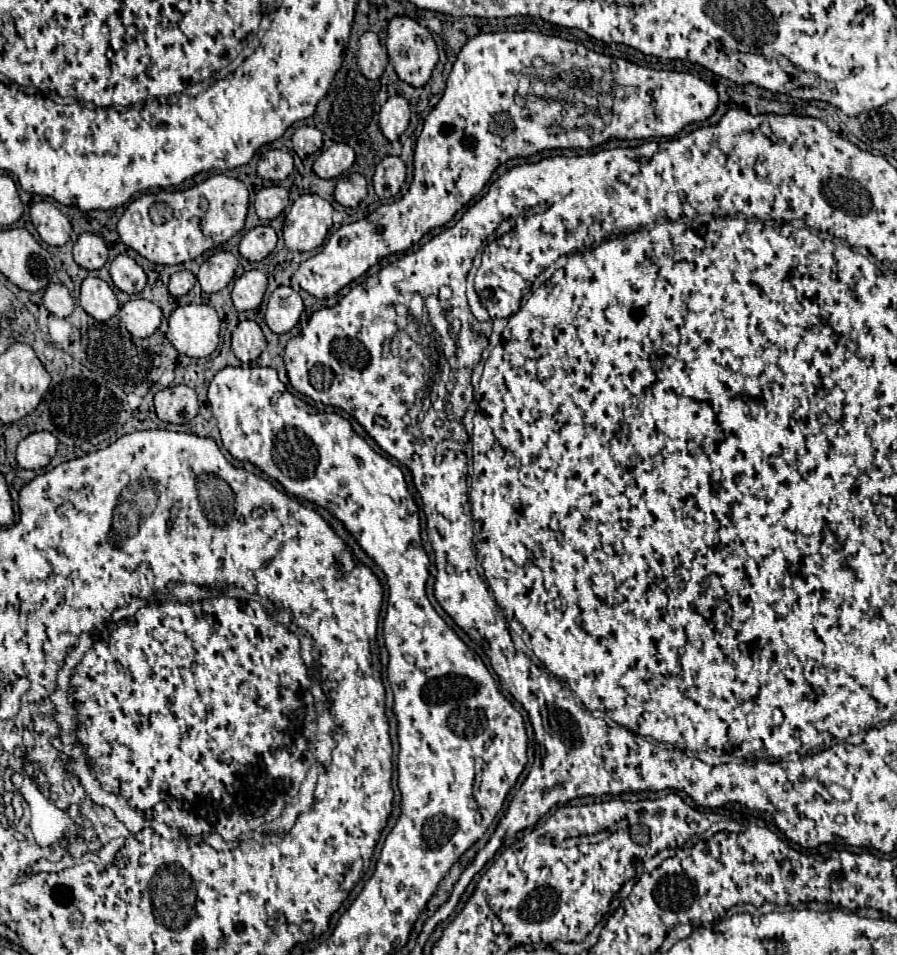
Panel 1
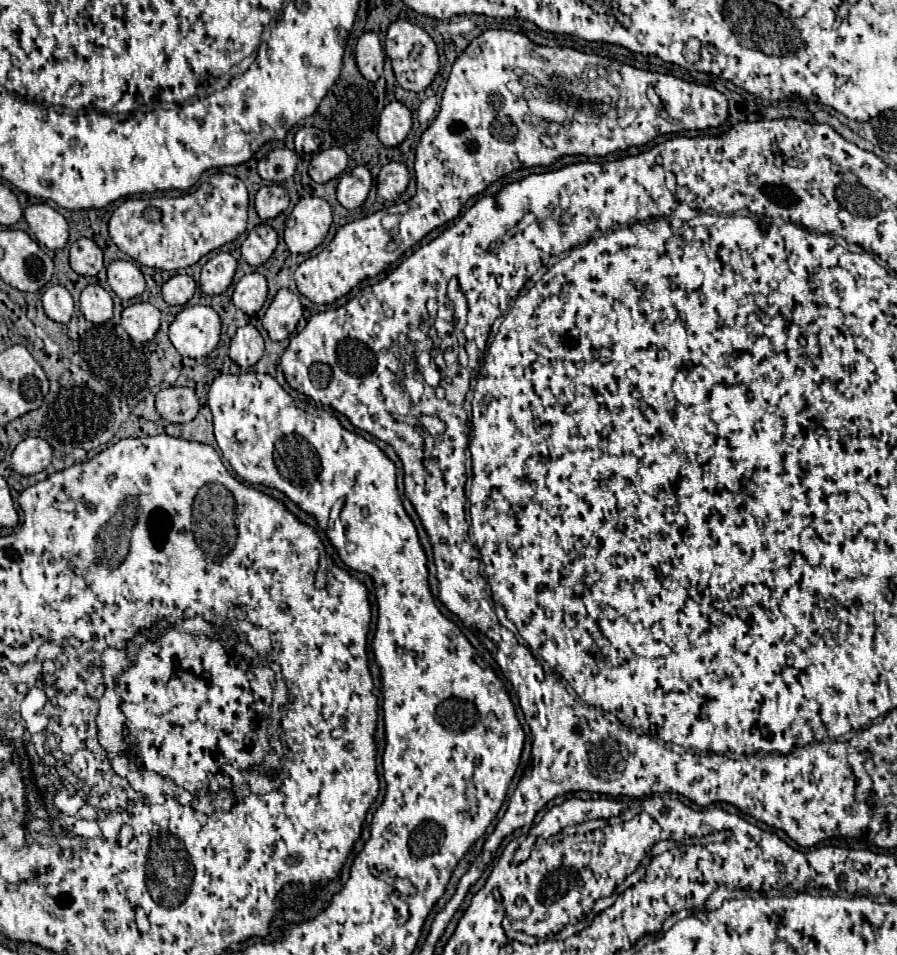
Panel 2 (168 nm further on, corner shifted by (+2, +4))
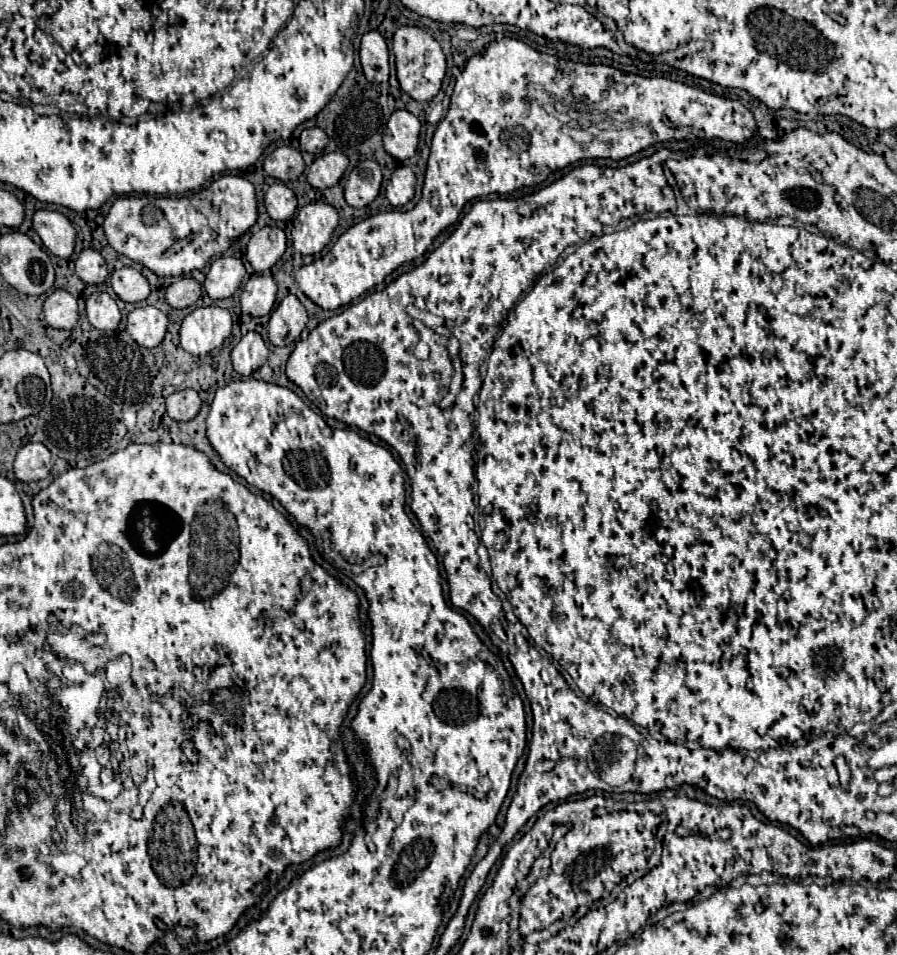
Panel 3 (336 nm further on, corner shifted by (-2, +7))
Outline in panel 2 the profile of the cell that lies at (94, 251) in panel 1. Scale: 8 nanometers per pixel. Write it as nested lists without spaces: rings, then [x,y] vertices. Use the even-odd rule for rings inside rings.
[[[78,239],[70,247],[70,267],[84,277],[98,275],[98,271],[104,267],[100,247],[92,239]]]

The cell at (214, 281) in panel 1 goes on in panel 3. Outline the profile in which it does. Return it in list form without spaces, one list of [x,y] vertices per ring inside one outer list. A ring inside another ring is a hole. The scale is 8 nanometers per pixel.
[[[222,256],[222,258],[212,262],[212,266],[206,274],[204,290],[214,300],[216,298],[228,298],[238,290],[244,274],[246,274],[246,268],[244,268],[240,258]]]

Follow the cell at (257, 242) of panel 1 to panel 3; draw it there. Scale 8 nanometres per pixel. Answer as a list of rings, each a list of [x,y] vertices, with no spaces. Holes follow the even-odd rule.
[[[264,226],[252,234],[246,246],[246,258],[256,272],[264,272],[276,264],[286,250],[284,230],[278,226]]]

